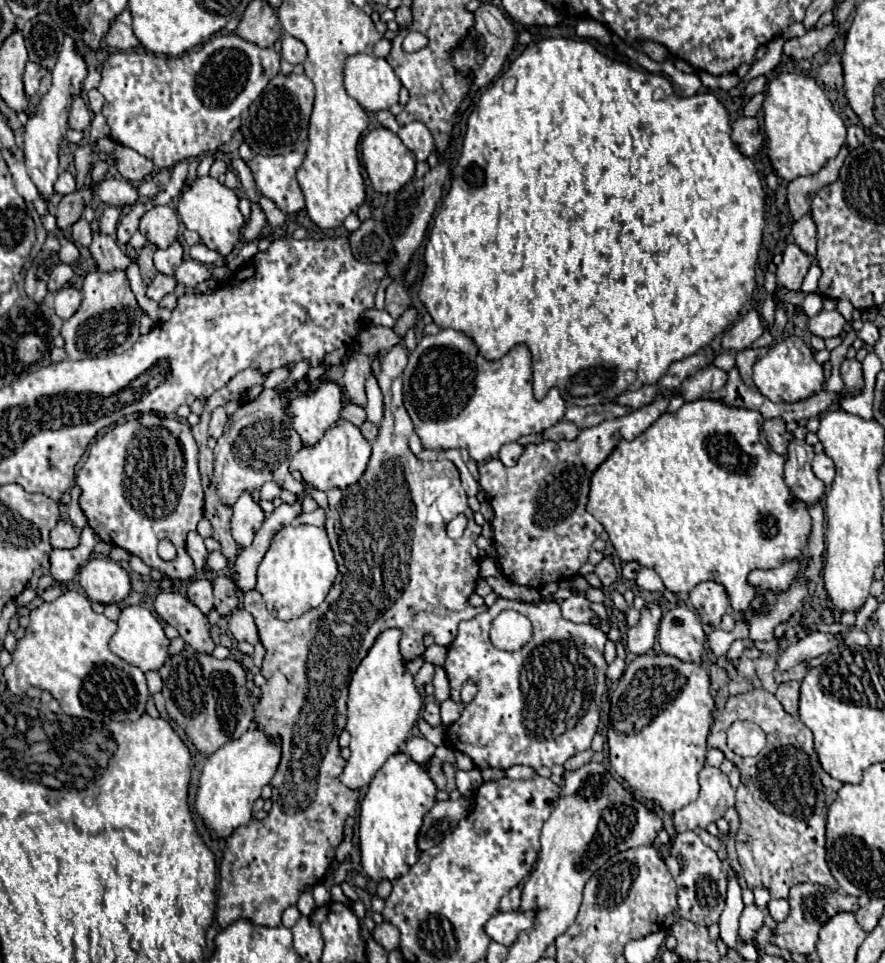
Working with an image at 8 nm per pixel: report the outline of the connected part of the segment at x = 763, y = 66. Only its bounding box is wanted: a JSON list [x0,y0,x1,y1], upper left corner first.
[738,37,784,88]

